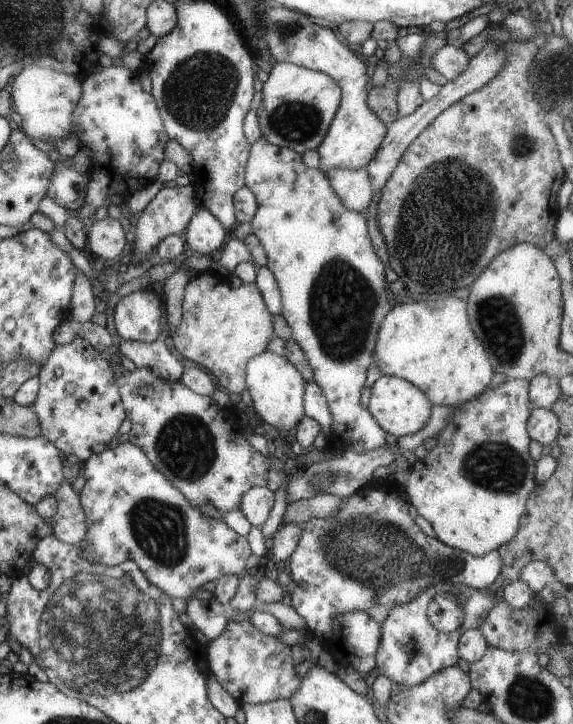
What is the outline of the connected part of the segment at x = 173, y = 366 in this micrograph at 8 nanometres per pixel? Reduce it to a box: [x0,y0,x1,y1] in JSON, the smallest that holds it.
[111,323,184,382]

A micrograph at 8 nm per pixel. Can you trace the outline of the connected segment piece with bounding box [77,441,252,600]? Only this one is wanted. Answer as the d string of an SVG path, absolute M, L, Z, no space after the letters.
M129 441L119 443L115 448L105 449L99 454L89 456L89 458L81 464L85 478L85 484L79 492L80 505L86 516L86 531L85 536L77 543L77 546L82 550L82 559L87 559L92 563L99 563L103 566L113 566L123 562L124 560L131 559L138 567L139 570L145 575L145 578L153 585L156 586L161 592L167 596L174 598L184 598L189 600L193 590L201 588L202 584L207 581L216 581L225 575L239 575L245 573L245 559L251 553L247 545L246 537L239 536L233 532L226 524L220 520L210 519L208 516L200 513L197 507L192 504L182 495L182 492L177 487L173 486L154 466L147 460L143 451Z

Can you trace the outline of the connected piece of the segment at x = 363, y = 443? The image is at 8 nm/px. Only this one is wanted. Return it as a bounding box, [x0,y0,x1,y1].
[244,137,391,453]

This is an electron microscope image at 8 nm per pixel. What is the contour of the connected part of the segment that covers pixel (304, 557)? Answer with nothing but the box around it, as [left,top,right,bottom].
[288,480,501,643]

